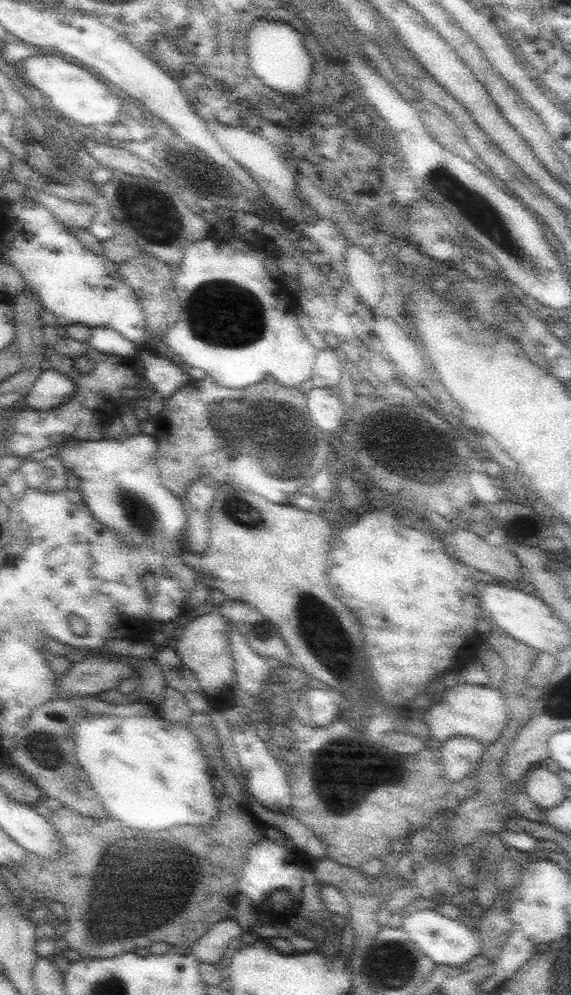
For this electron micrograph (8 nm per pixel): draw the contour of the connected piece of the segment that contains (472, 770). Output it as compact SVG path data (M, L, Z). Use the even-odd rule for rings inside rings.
M455 736L439 746L441 750L441 762L445 776L451 782L461 782L465 776L473 776L481 768L483 752L487 750L485 744L481 744L477 738L469 736Z

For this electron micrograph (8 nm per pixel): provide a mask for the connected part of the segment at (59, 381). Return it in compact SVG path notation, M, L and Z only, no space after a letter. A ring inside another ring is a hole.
M45 366L39 380L33 384L31 392L25 396L25 406L27 406L27 410L47 412L55 406L65 404L73 396L75 388L77 386L71 378Z

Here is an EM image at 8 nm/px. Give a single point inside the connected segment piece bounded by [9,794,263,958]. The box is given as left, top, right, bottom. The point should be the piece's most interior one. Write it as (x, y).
(123, 900)

